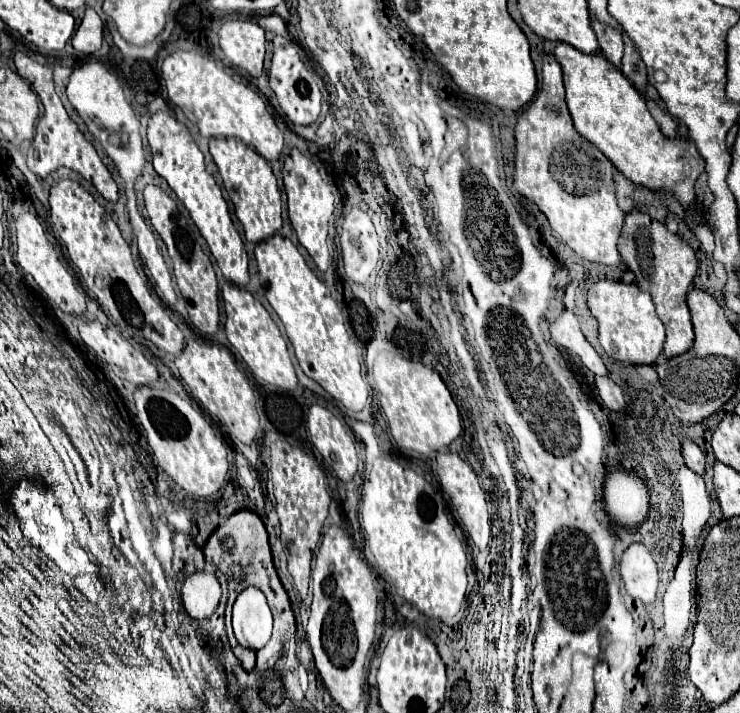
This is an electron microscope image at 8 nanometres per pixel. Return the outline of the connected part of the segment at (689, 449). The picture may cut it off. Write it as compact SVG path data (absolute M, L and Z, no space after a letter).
M683 441L683 457L685 457L685 465L693 473L697 475L705 473L705 455L693 441Z

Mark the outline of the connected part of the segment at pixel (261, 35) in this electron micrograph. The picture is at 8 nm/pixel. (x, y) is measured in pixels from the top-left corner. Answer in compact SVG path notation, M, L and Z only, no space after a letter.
M229 21L219 29L219 45L225 57L247 71L251 77L263 73L265 59L265 31L251 21Z

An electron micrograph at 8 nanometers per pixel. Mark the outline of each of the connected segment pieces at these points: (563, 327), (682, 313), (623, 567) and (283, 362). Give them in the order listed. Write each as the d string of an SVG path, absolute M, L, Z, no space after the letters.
M563 311L561 317L551 325L551 337L557 345L575 351L589 371L593 371L595 375L607 375L607 369L605 369L601 357L589 345L585 335L581 333L579 321L571 311Z
M633 211L627 215L623 225L619 253L627 269L635 273L637 285L649 291L653 297L657 315L667 331L663 355L675 357L685 353L693 345L693 327L687 307L687 291L697 273L697 255L693 247L685 243L677 233L669 233L663 221L657 221L641 211Z
M633 543L625 549L619 563L619 573L631 597L641 599L645 605L655 601L655 591L659 585L657 563L643 543Z
M225 283L221 289L221 295L223 295L223 303L225 303L225 313L227 313L227 323L225 323L227 341L243 357L243 361L253 371L253 375L275 387L295 389L297 375L295 375L295 367L293 367L293 361L287 351L287 343L285 343L281 331L277 329L275 321L267 313L267 309L247 289L237 287L233 283Z

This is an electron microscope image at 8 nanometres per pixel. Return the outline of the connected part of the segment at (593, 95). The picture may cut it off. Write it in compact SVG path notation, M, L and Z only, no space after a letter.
M557 43L553 55L563 69L569 111L579 135L603 151L627 179L655 191L671 193L683 207L687 207L695 199L693 185L705 169L705 161L697 147L683 139L663 137L645 99L603 55L587 55L569 43Z

